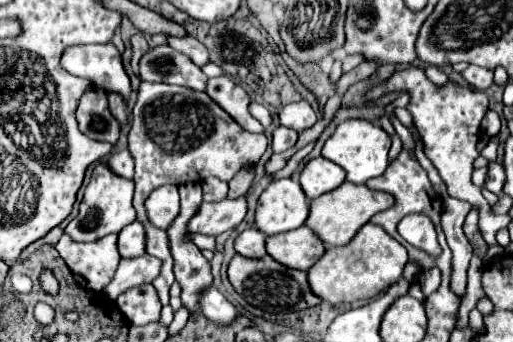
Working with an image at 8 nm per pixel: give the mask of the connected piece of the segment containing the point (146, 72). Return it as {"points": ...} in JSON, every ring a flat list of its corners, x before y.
{"points":[[161,45,149,49,139,63,141,81,151,83,169,83,169,85,183,85,195,91,205,91,207,79,205,73,183,53]]}

